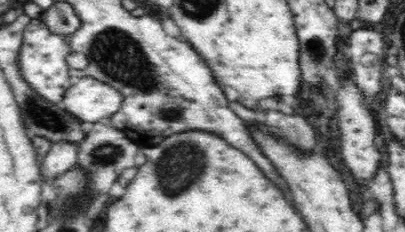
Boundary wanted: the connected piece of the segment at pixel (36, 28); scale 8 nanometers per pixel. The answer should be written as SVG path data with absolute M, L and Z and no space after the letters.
M42 16L32 17L31 23L23 32L23 43L18 56L20 74L36 95L51 103L61 102L64 92L67 92L74 80L70 76L71 68L66 63L66 56L72 52L68 37L52 31Z

